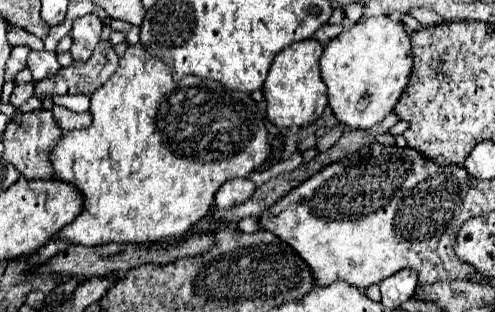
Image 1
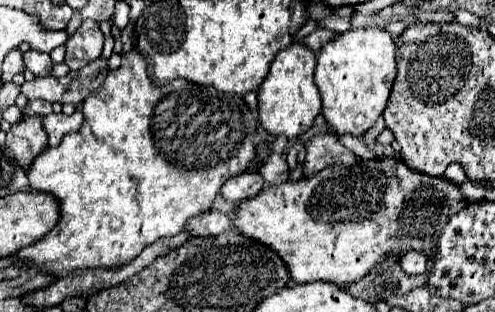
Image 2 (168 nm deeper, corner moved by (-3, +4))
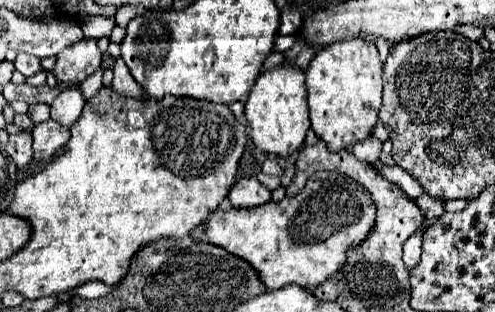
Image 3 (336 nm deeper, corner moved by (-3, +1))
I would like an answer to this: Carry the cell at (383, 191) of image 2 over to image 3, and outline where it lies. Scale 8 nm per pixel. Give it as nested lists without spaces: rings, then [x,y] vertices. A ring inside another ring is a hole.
[[[320,171],[308,179],[296,197],[284,197],[280,203],[270,201],[252,209],[216,209],[204,223],[204,231],[208,243],[246,259],[266,289],[280,289],[290,283],[312,289],[342,269],[346,251],[368,235],[374,217],[376,207],[364,187],[342,173]]]

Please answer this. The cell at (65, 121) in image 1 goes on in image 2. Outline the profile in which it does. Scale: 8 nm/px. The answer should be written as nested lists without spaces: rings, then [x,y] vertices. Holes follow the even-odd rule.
[[[74,112],[74,114],[48,114],[42,118],[44,122],[44,130],[48,132],[48,138],[50,138],[50,146],[58,146],[62,136],[64,134],[70,134],[70,132],[78,132],[82,128],[82,122],[84,122],[84,116],[82,112]]]

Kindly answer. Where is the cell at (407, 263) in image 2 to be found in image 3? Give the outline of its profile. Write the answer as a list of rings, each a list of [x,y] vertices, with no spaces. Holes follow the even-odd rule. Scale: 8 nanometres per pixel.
[[[416,231],[414,235],[410,235],[404,243],[404,263],[408,269],[416,267],[418,259],[420,259],[420,245],[422,245],[422,231]]]

